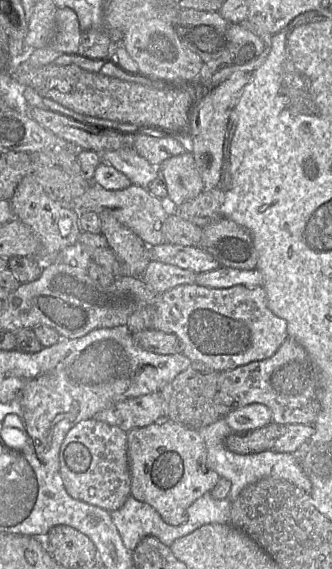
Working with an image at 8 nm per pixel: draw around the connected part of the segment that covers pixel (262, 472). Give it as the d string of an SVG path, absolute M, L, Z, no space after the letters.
M220 418L208 426L198 429L198 432L206 445L208 467L231 483L227 497L230 502L233 502L244 488L266 478L287 481L310 495L312 483L301 468L295 454L280 453L272 449L254 454L237 454L228 450L225 446L225 439L232 433L232 430L225 418Z

